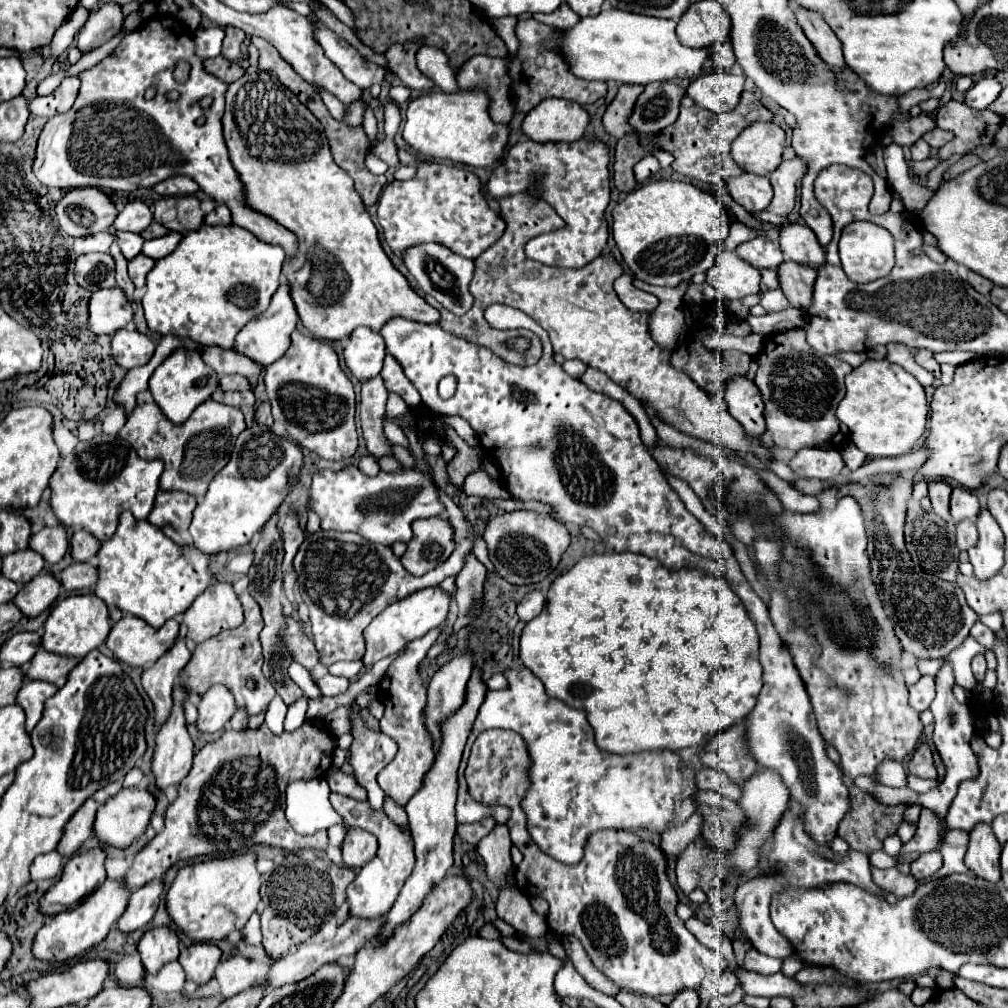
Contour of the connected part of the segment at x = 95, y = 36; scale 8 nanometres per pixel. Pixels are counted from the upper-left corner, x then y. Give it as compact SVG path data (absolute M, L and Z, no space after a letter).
M108 2L102 4L96 12L92 12L86 20L86 24L80 28L78 34L78 48L82 52L88 52L100 44L104 44L106 40L110 40L112 36L116 36L122 28L124 22L124 12L122 6Z

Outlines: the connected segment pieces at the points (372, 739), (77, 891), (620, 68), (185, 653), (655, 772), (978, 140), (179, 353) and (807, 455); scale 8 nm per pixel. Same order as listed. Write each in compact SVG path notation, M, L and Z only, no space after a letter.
M352 704L352 736L354 736L354 742L352 742L352 746L350 746L350 764L352 764L352 768L354 768L354 774L356 774L356 780L368 790L368 800L370 800L370 804L374 806L374 808L378 808L378 810L382 810L382 804L384 804L384 792L382 792L382 788L378 786L378 782L376 782L376 776L378 776L378 772L396 756L396 750L398 750L398 746L396 746L396 742L392 740L392 738L388 738L386 734L382 734L382 732L374 732L374 730L368 730L366 728L366 724L362 722L362 718L360 718L360 708L358 706L354 706Z
M90 848L86 852L74 854L64 866L60 880L42 896L42 912L56 916L58 912L78 906L82 898L92 894L106 880L104 862L106 852L102 848Z
M614 8L602 10L598 16L582 18L578 26L564 30L558 40L552 40L548 46L556 46L564 54L568 54L570 70L586 80L616 80L620 84L650 84L650 82L666 82L676 78L694 78L698 76L704 62L712 56L712 48L686 48L678 42L676 36L676 22L652 16L638 16Z
M182 630L178 642L162 658L158 658L158 662L148 666L142 674L142 686L156 706L154 718L156 718L158 728L166 722L166 718L170 714L172 686L178 682L180 672L188 664L190 656L192 654L184 644L184 630Z
M510 668L504 672L510 686L506 690L488 690L486 700L480 706L480 712L476 716L472 734L468 738L464 756L462 756L462 764L458 770L458 802L456 802L456 820L460 824L472 824L472 822L480 822L486 816L494 816L498 824L504 824L510 818L510 810L504 806L490 806L490 804L482 804L476 802L470 794L468 794L468 786L466 786L466 778L464 778L464 770L466 770L466 762L468 762L468 754L470 754L470 746L474 744L474 738L490 728L512 728L514 732L518 732L520 736L524 736L528 750L530 750L530 758L532 758L532 768L530 768L530 792L526 794L522 808L528 814L528 830L530 836L534 838L534 842L552 858L564 862L564 864L576 864L582 858L584 852L584 844L586 838L590 836L590 832L596 830L604 830L604 828L648 828L652 832L664 832L674 826L675 821L675 805L681 802L691 802L694 800L694 792L697 787L695 785L694 774L696 770L703 767L698 752L694 753L694 758L689 758L687 763L681 760L678 754L670 752L670 750L656 750L656 752L638 752L638 754L626 754L626 756L614 756L608 752L602 752L596 742L594 742L594 732L592 726L586 720L586 714L582 710L570 708L560 700L554 700L550 696L546 696L542 682L530 672L530 670L522 670L518 672L516 668Z
M950 100L936 112L936 124L954 132L954 140L938 150L940 162L950 156L964 156L976 146L990 146L1002 126L1002 118L990 110L970 110L966 104Z
M182 346L182 348L174 350L174 354L170 354L158 366L158 370L154 370L154 374L150 376L148 386L150 386L152 394L154 394L156 404L166 414L166 418L170 422L174 422L174 424L182 424L196 410L196 406L200 406L202 402L212 398L214 390L220 386L220 374L216 374L210 366L206 366L202 362L198 350Z
M802 448L790 460L790 468L800 478L820 478L820 480L836 480L838 472L844 468L844 460L836 450L820 450L820 448Z

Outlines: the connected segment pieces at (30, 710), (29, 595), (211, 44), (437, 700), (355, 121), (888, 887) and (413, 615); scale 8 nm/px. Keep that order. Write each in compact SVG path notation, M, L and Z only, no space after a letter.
M32 680L28 684L22 686L22 690L18 692L18 704L24 708L26 712L26 730L32 732L32 728L38 724L38 720L42 718L42 708L44 702L56 692L58 688L50 682L44 680Z
M44 572L44 574L38 574L36 578L32 578L30 582L26 582L20 588L20 592L14 596L12 602L22 610L24 616L34 618L56 602L60 588L62 588L60 580L54 574Z
M210 26L210 28L200 28L194 32L194 42L196 50L200 52L202 58L214 58L220 54L224 30L220 26Z
M462 654L436 670L428 684L428 702L424 708L424 724L432 736L434 750L442 740L442 722L464 704L466 684L472 674L472 660Z
M352 102L352 104L348 106L348 118L346 118L344 122L346 122L346 124L352 124L352 126L358 126L358 124L362 124L362 114L364 114L364 108L362 108L360 104Z
M872 868L872 880L884 890L894 894L898 900L912 896L918 888L918 882L912 876L904 876L898 872L898 868L886 868L886 870L878 870Z
M430 586L430 588L422 588L394 604L390 604L386 610L382 610L380 616L376 616L372 620L372 624L364 630L364 638L366 638L366 654L362 658L362 662L366 666L376 664L378 660L400 652L408 642L412 642L414 638L424 636L428 630L438 628L446 622L448 616L448 606L450 606L450 594L440 588L440 586Z

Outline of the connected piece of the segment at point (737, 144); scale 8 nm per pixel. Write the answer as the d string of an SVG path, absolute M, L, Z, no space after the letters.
M756 122L732 142L732 158L742 172L768 176L782 158L784 130L774 122Z

